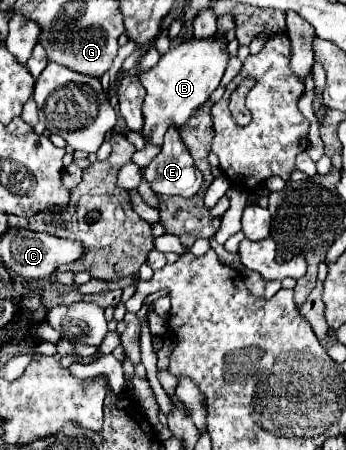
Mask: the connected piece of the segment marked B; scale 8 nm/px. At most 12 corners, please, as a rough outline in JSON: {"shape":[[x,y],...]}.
{"shape":[[225,32],[171,46],[139,74],[143,138],[161,146],[219,86]]}

